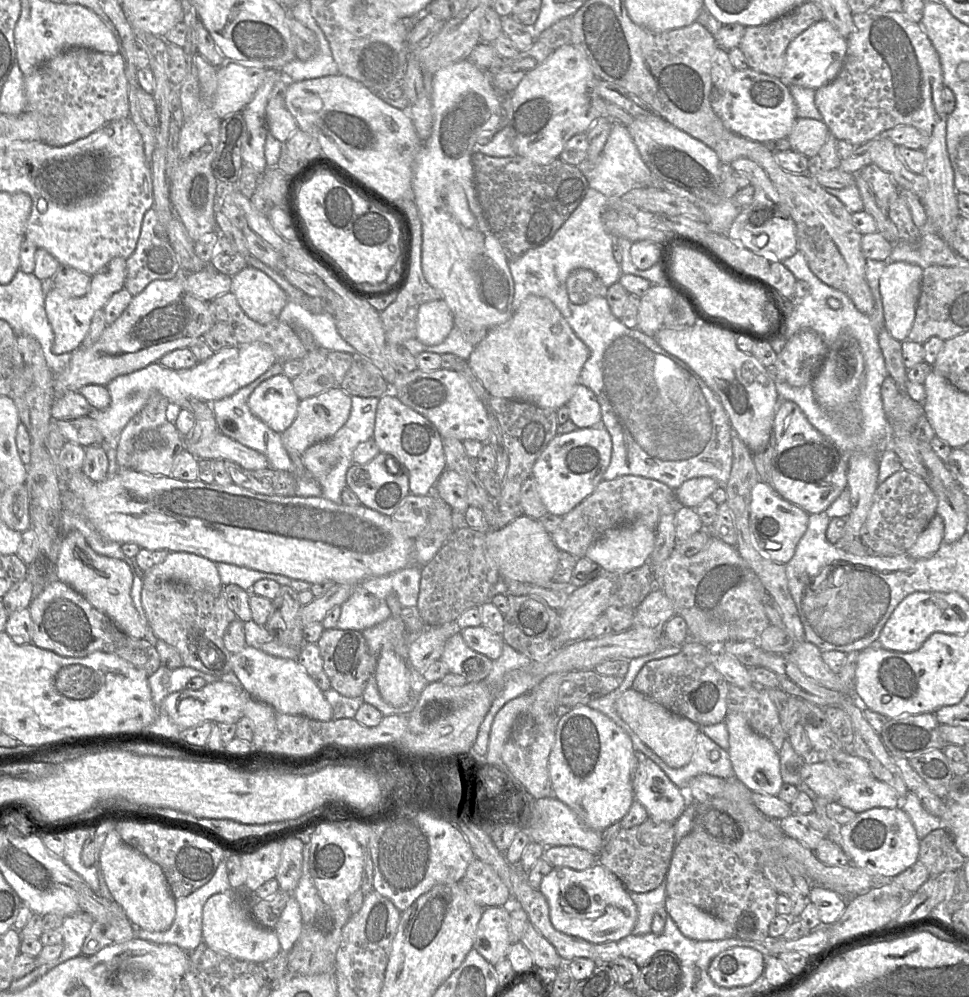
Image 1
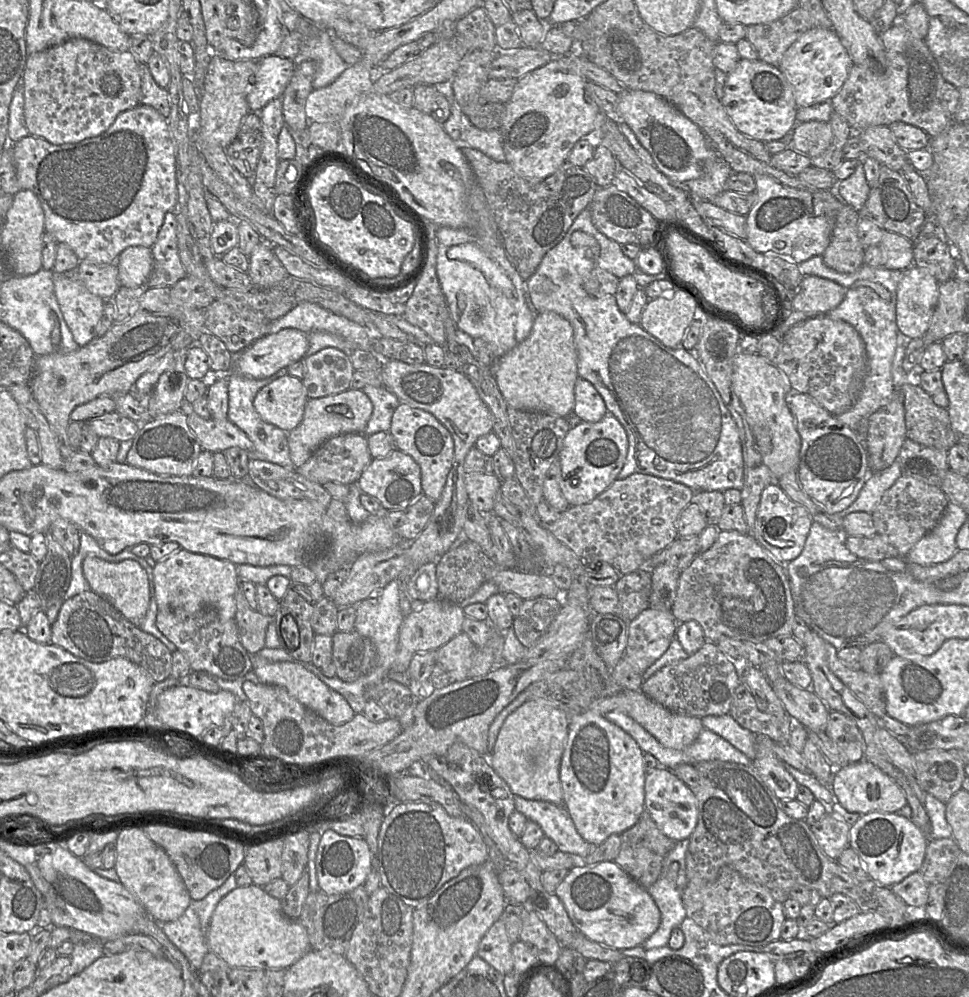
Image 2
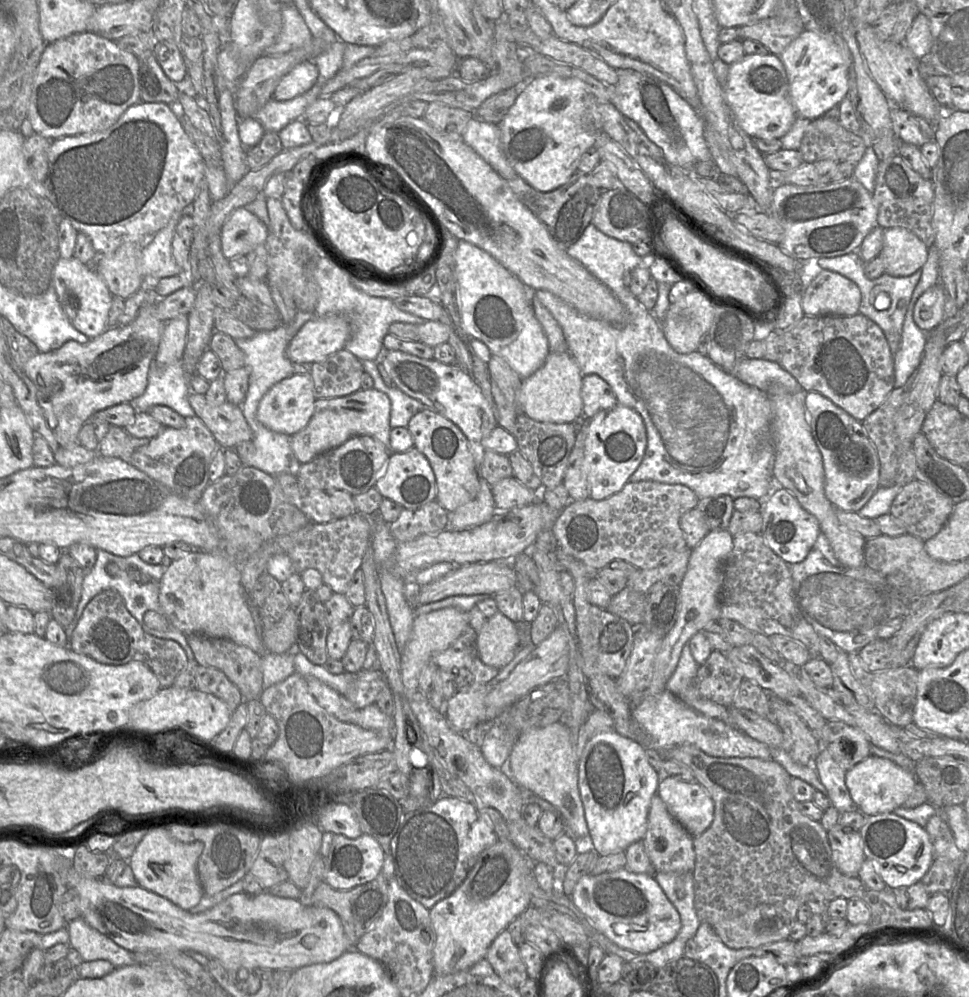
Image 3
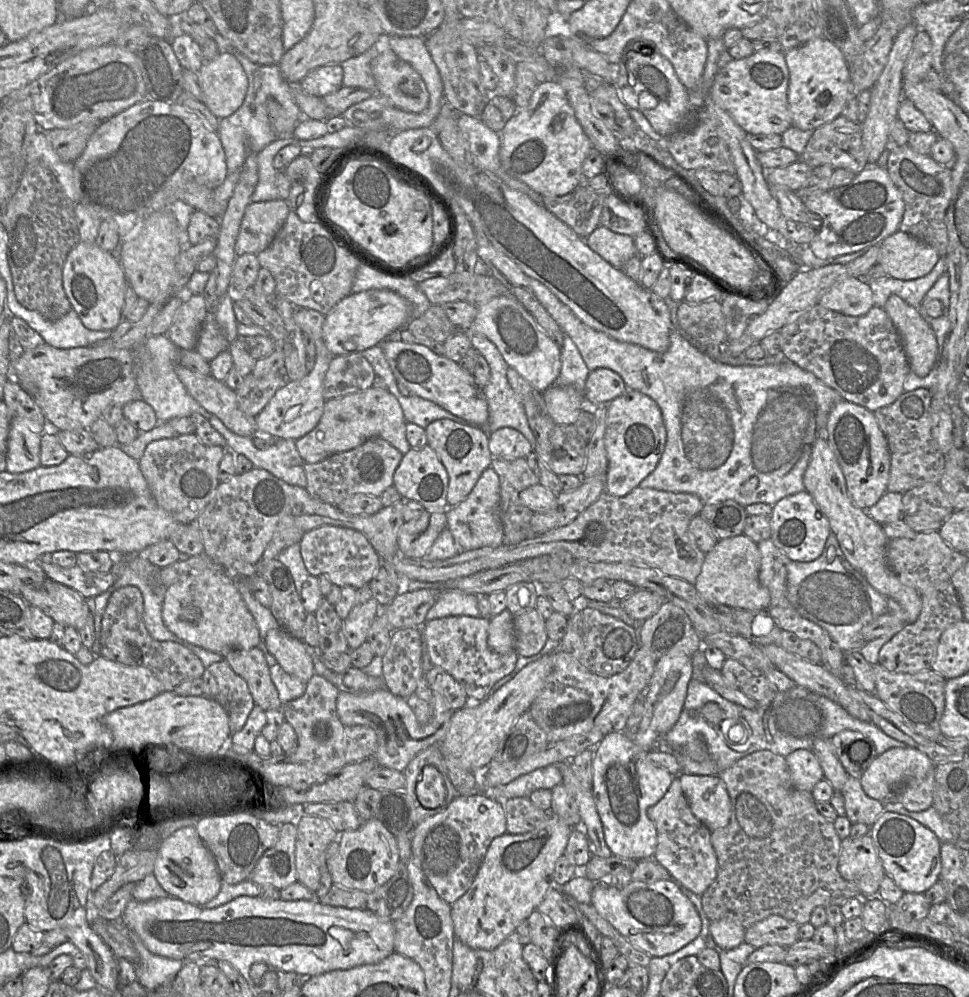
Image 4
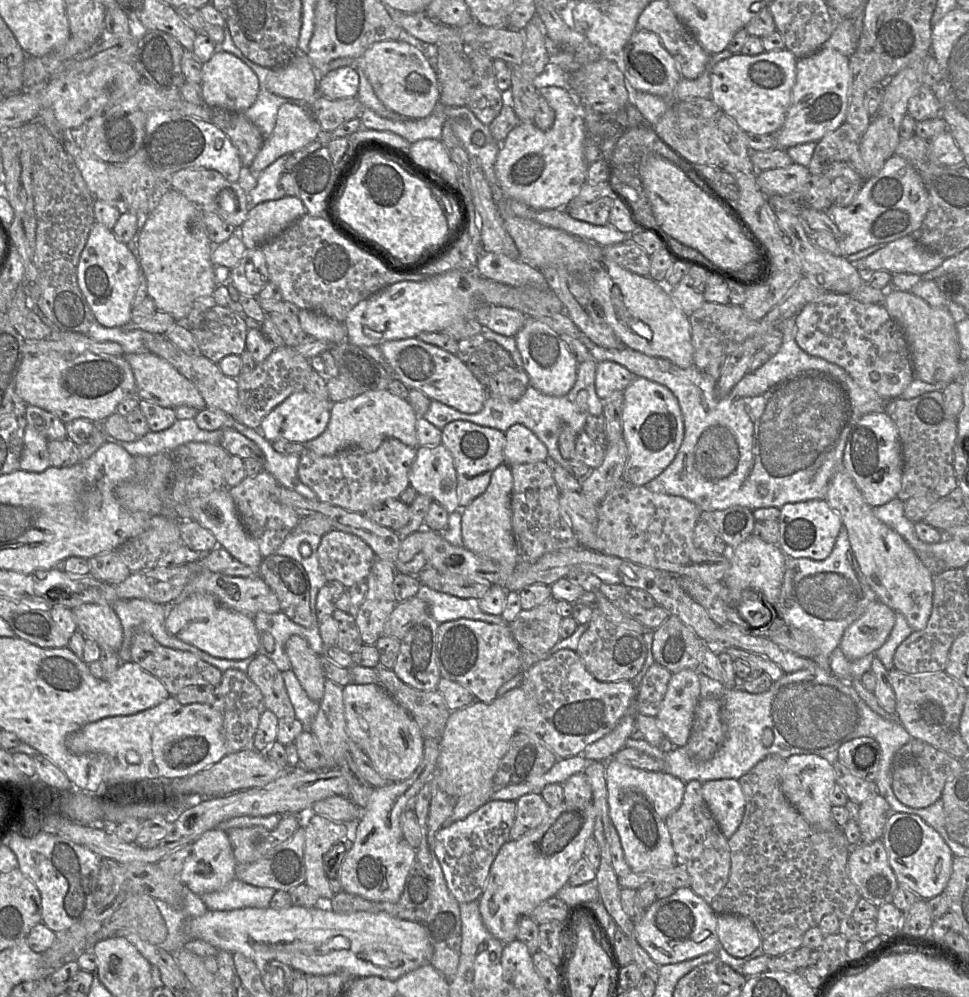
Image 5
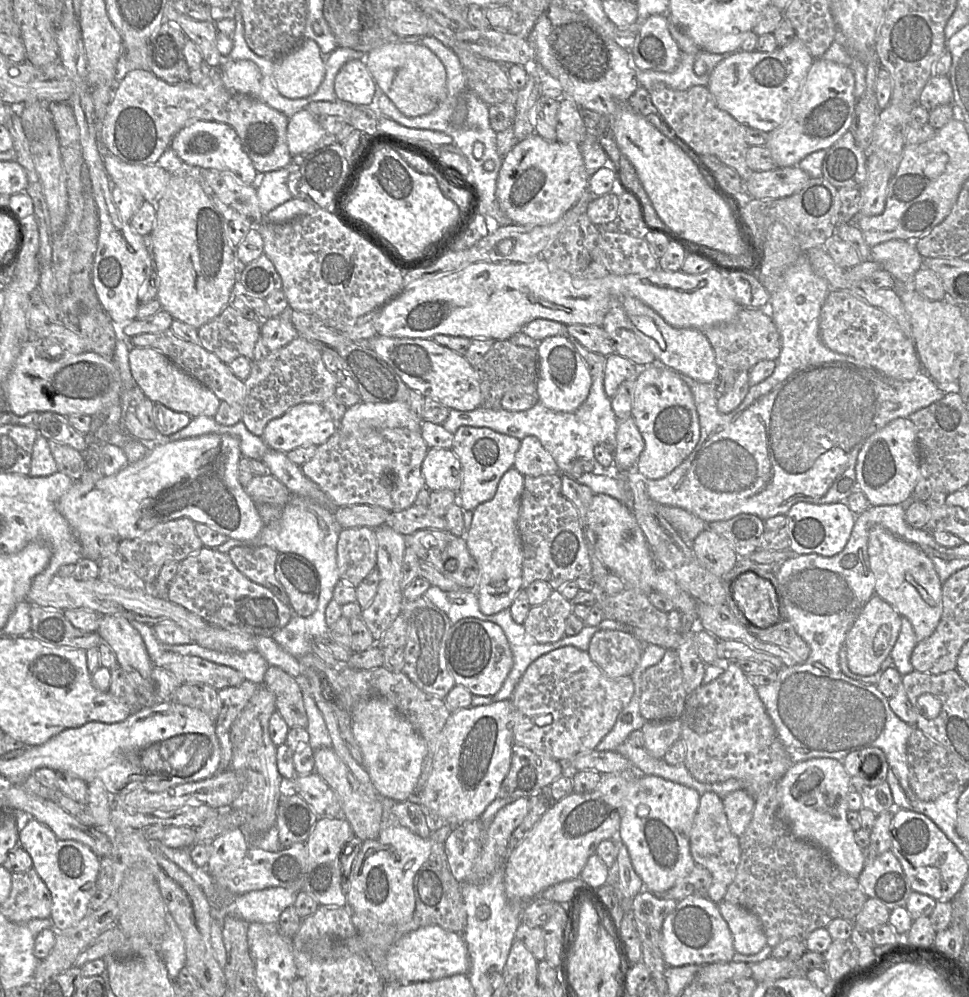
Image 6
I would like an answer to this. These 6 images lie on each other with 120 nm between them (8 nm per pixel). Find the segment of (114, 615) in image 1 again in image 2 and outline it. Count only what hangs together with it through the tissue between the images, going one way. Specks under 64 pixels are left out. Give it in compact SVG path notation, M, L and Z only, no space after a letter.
M87 556L82 562L82 570L90 591L107 599L126 619L140 626L154 595L148 573L138 562L124 560L114 563L95 556Z

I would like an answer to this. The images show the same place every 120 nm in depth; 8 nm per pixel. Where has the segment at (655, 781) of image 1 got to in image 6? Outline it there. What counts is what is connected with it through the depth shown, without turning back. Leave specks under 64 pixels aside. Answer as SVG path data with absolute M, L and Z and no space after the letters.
M740 789L724 796L722 802L731 832L740 837L752 819L754 798L746 790Z

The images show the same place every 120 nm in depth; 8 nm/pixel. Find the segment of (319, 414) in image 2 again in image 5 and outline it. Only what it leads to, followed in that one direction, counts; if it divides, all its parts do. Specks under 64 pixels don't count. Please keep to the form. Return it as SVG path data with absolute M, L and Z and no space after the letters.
M388 390L368 391L342 402L332 403L324 432L303 444L319 456L331 456L346 448L375 451L386 438L396 438L407 446L419 446L416 434L418 416L411 404Z

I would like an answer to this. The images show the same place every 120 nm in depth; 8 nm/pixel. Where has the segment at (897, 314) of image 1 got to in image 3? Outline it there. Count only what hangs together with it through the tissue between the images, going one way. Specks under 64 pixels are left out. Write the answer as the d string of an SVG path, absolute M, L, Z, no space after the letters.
M940 284L926 290L916 301L913 319L925 332L934 330L945 319L946 293Z

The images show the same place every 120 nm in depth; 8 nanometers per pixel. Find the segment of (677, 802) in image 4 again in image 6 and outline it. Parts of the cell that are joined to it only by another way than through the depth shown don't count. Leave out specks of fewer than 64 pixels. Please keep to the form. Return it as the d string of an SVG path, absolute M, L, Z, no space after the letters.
M713 792L701 794L699 807L689 833L689 842L695 864L706 868L712 875L712 884L706 897L715 904L719 904L736 876L741 850L739 837L731 832L722 798L717 794Z

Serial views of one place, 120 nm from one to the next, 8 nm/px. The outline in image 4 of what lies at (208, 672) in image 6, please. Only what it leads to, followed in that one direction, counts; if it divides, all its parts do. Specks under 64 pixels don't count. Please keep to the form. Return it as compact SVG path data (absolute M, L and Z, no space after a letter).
M135 586L112 590L102 618L99 656L124 665L149 669L161 682L164 691L173 691L182 682L202 678L206 669L202 661L182 644L158 641L149 634L144 623L143 594Z

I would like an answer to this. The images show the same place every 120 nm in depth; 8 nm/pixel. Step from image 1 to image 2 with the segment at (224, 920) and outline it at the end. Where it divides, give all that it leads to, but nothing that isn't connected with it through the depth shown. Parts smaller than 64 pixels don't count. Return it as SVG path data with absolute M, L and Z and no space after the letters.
M254 884L238 886L220 900L208 926L207 944L230 966L261 970L287 970L312 950L305 927L284 915L280 899Z

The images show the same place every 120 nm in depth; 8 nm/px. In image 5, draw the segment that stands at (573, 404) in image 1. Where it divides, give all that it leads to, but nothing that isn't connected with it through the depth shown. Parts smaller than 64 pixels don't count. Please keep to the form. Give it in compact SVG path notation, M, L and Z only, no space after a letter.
M613 361L598 362L595 374L595 391L604 401L615 391L624 391L635 375L624 366Z

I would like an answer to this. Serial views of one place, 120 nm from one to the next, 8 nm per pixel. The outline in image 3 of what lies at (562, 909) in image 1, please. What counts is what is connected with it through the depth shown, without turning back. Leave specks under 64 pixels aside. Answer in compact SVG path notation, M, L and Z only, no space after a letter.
M627 868L598 875L589 873L579 879L570 897L598 931L636 953L648 954L670 943L681 929L679 913L654 875L635 874Z

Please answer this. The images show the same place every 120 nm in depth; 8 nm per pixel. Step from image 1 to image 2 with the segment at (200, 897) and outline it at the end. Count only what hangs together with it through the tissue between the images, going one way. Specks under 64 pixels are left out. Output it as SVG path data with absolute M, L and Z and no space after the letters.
M232 874L203 899L192 900L176 920L161 924L163 933L184 954L196 971L209 951L207 930L213 912L220 900L237 887L235 876Z

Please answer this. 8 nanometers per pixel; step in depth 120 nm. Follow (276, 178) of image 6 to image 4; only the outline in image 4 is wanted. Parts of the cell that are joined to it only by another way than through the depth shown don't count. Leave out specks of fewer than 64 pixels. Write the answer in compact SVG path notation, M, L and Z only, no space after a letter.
M278 138L261 150L257 157L258 181L250 202L265 202L279 199L279 194L275 185L275 178L278 172L273 165L273 160L277 152L291 143L297 144L297 139Z

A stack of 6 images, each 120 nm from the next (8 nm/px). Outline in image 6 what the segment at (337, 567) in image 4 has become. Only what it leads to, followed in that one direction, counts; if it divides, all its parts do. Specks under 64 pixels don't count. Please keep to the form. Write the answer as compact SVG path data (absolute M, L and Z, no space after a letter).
M369 527L343 528L337 542L336 561L340 580L358 586L376 568L375 530Z

